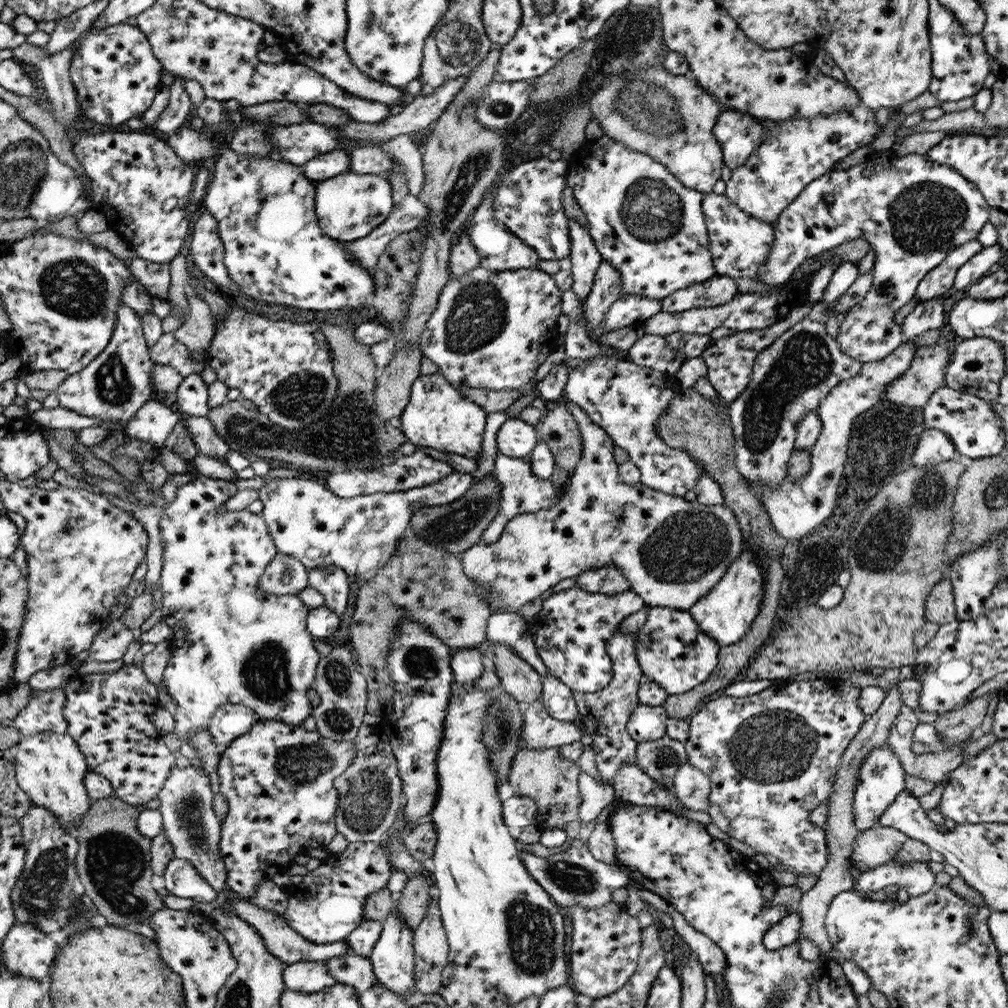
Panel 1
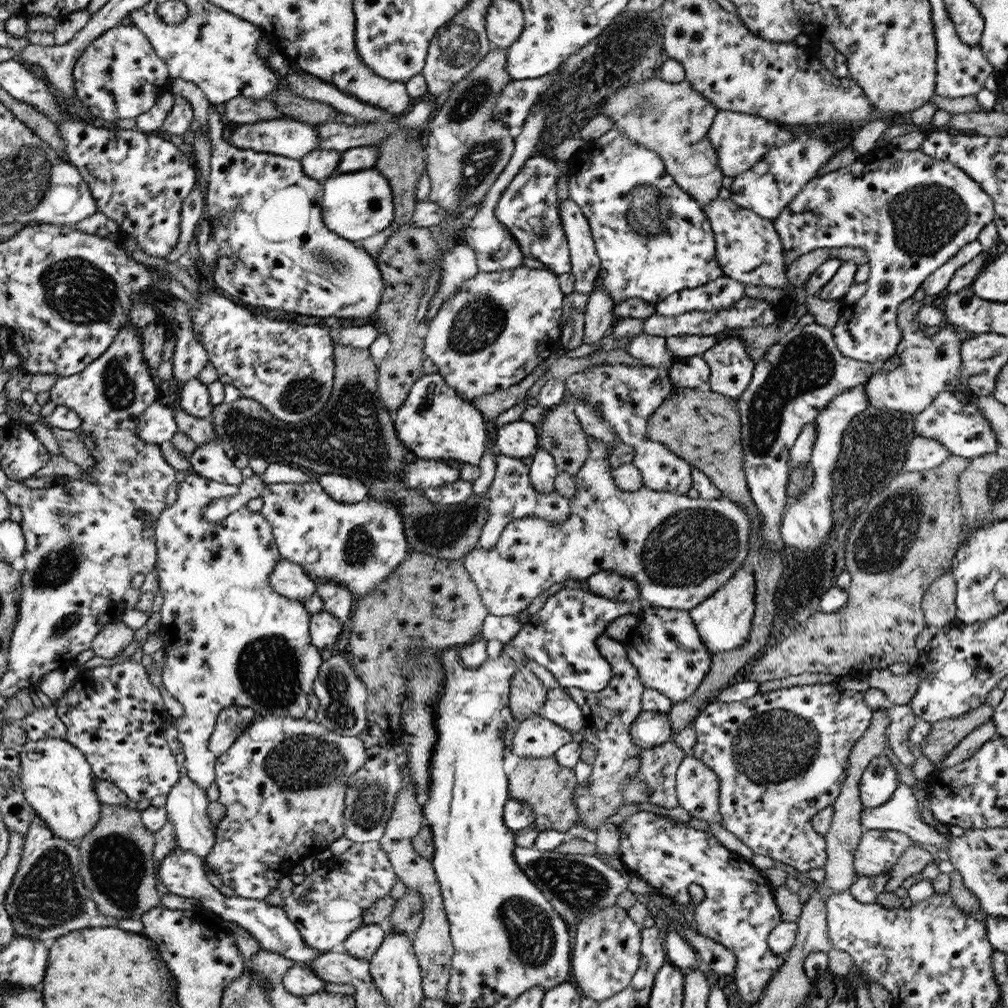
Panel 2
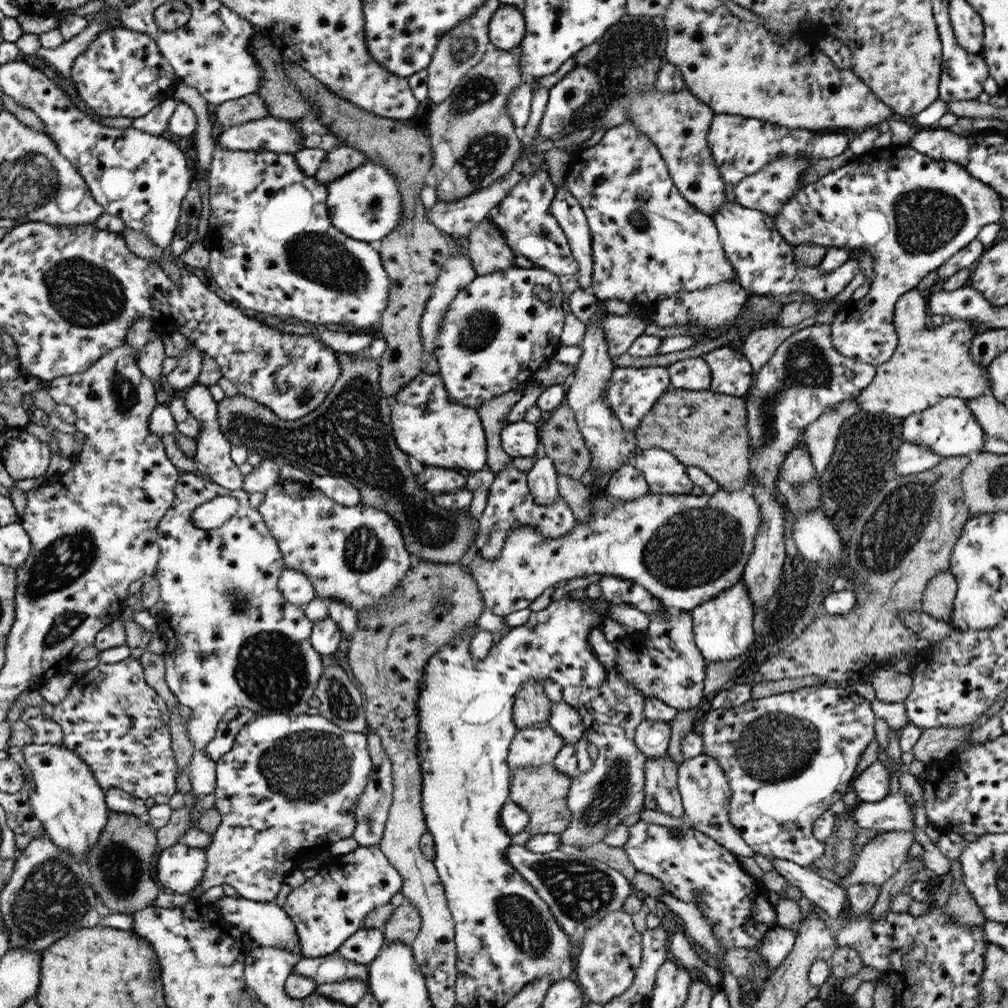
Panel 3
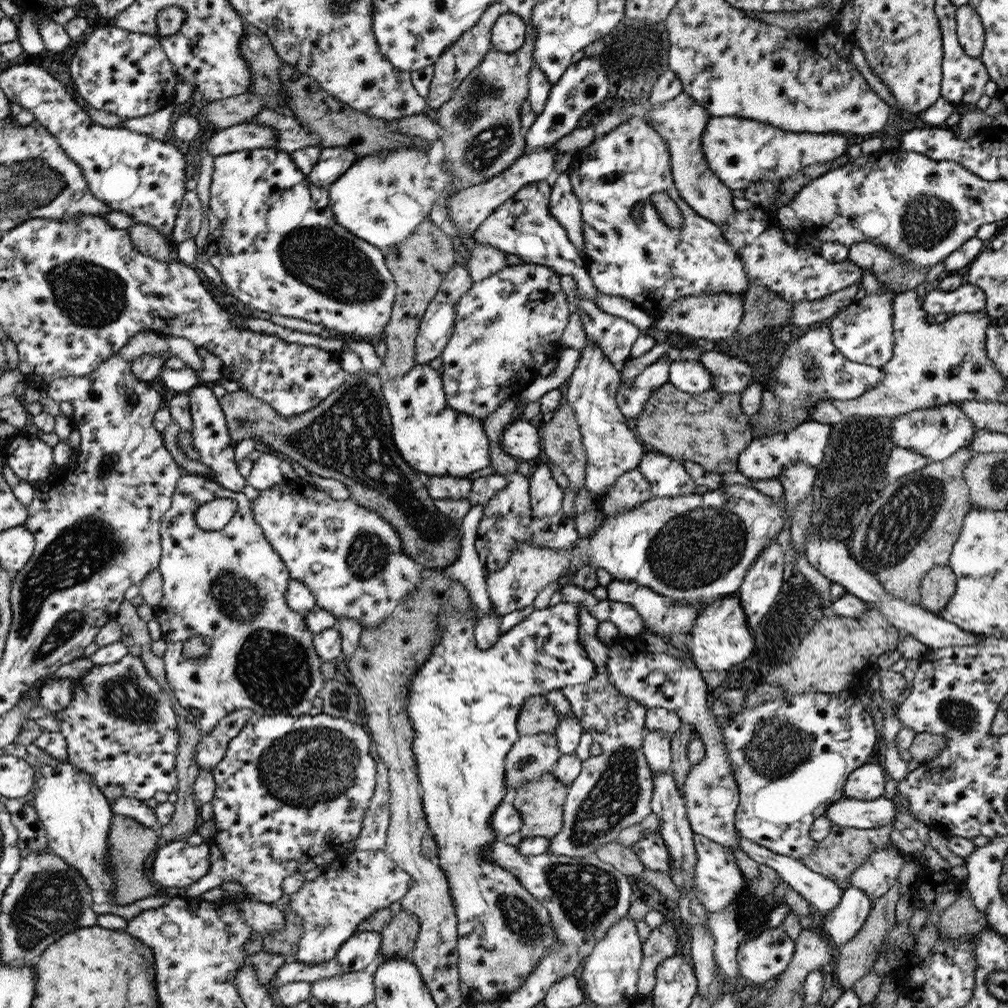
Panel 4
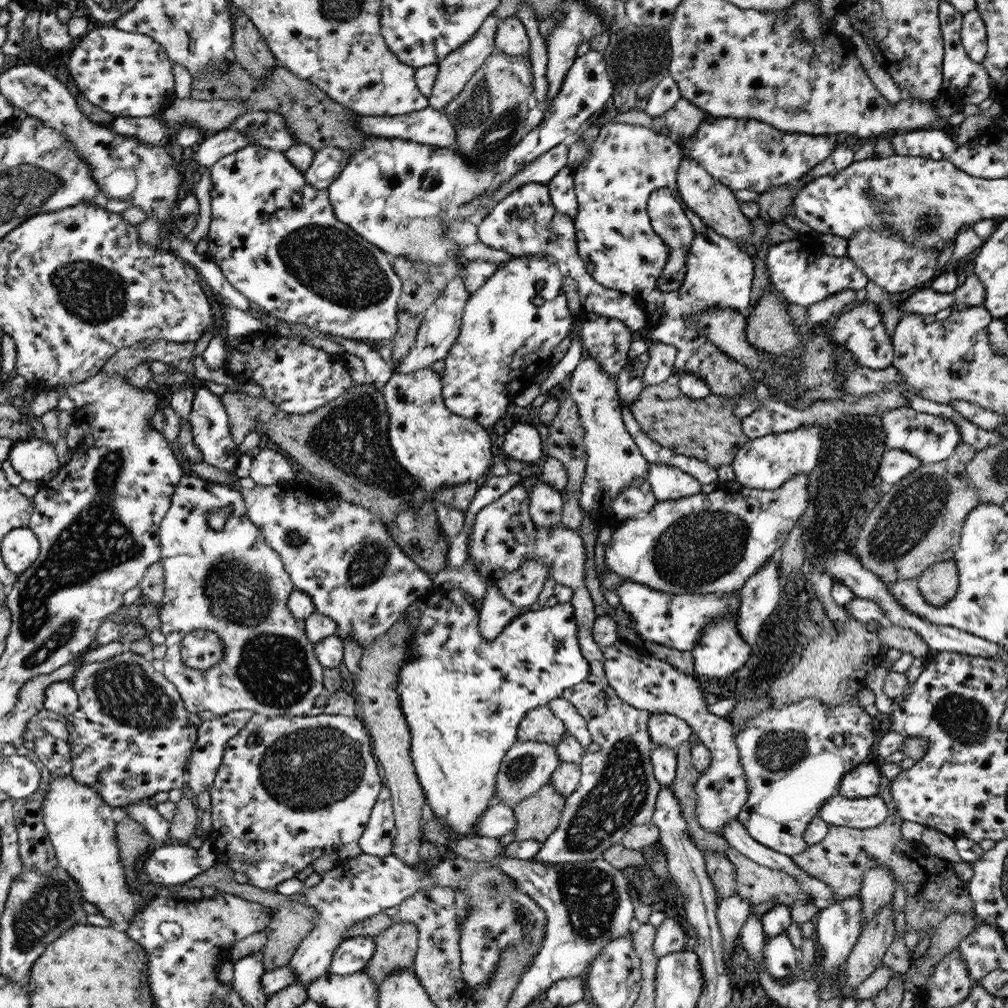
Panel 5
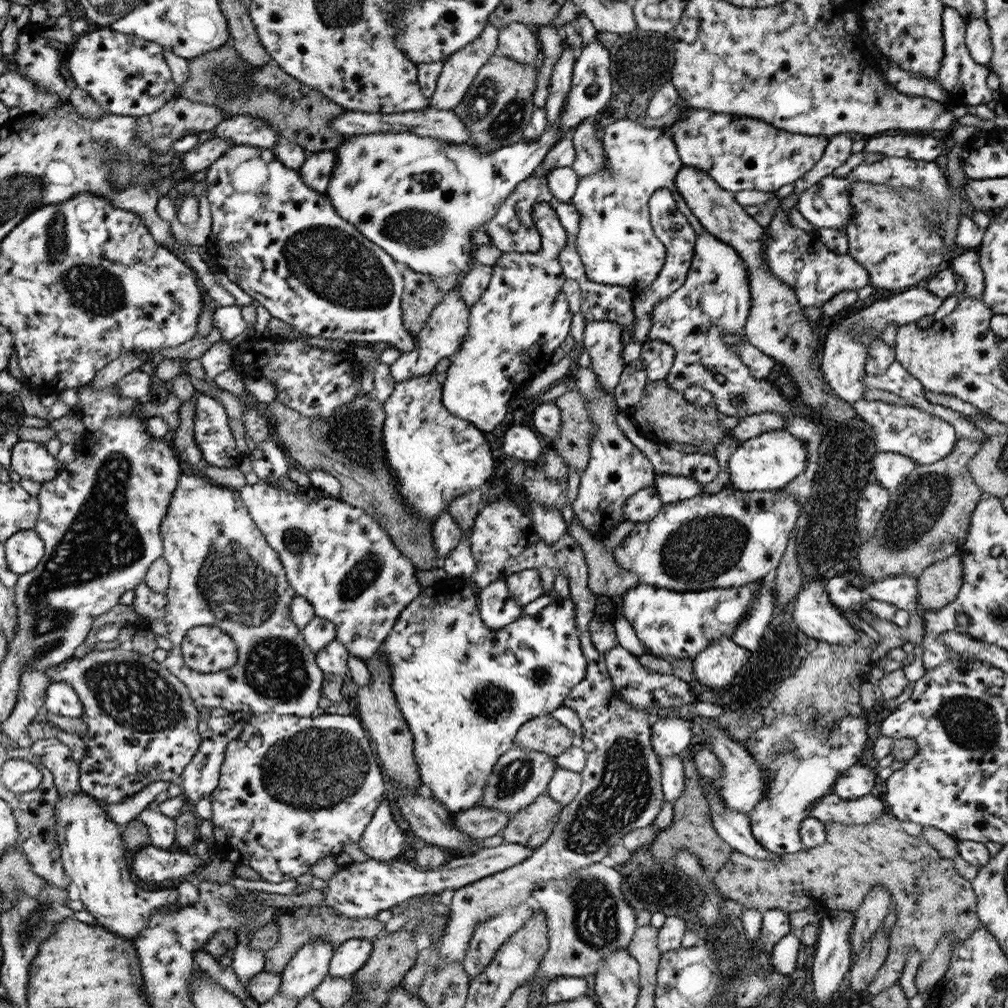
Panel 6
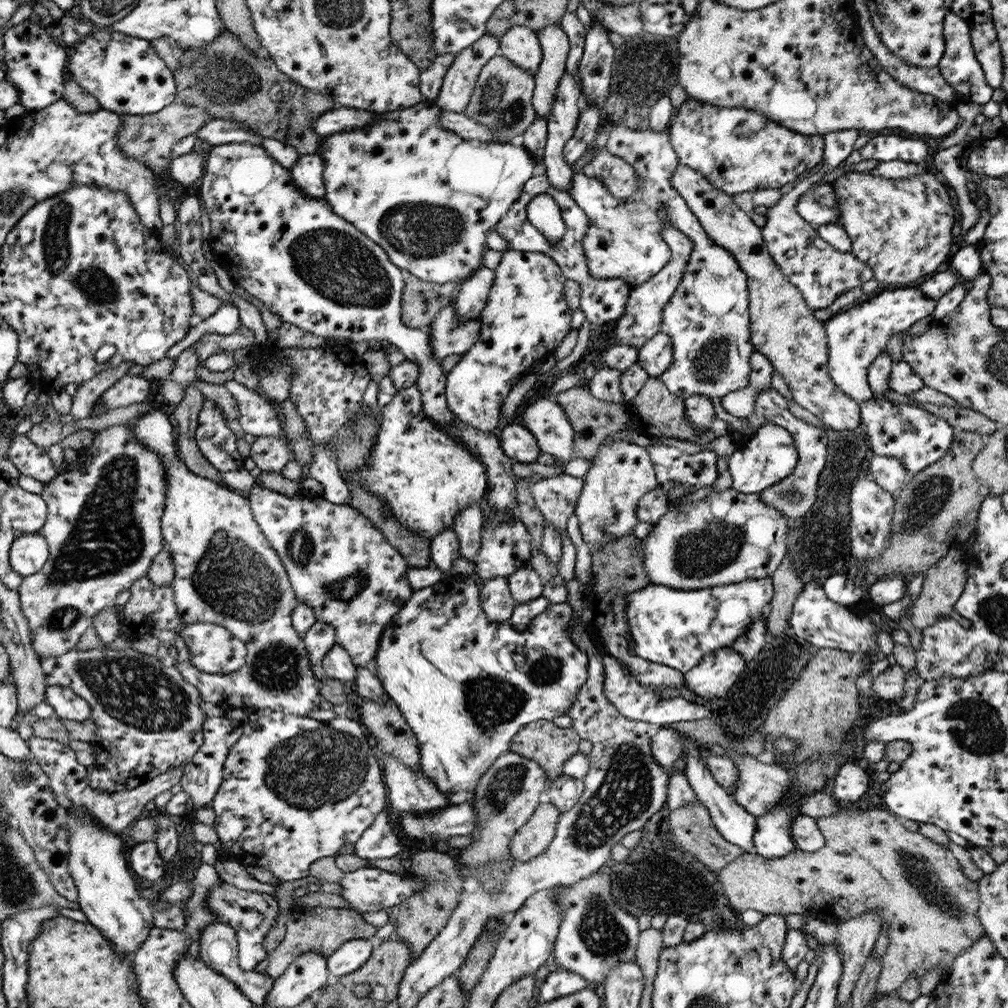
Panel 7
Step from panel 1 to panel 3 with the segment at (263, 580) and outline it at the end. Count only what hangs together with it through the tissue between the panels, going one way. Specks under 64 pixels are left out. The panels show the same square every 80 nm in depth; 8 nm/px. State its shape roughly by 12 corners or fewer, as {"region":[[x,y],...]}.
{"region":[[285,568],[279,590],[296,607],[317,596],[312,581]]}

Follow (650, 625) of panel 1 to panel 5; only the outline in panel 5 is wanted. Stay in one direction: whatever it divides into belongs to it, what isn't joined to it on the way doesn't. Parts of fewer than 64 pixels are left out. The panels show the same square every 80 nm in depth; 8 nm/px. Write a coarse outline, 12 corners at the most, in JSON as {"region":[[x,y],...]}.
{"region":[[602,648],[616,696],[684,720],[712,755],[698,822],[736,819],[749,786],[732,726],[700,681],[634,648]]}

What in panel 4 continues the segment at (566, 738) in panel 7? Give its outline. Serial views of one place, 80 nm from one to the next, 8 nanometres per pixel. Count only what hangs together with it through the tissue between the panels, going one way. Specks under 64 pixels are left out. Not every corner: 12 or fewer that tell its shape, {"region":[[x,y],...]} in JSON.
{"region":[[533,694],[519,714],[519,735],[555,735],[559,716]]}

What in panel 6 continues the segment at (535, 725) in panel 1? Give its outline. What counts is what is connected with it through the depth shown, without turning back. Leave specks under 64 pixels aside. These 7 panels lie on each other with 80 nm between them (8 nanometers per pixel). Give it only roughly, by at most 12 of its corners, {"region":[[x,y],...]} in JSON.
{"region":[[512,746],[480,805],[514,817],[550,787],[557,760]]}

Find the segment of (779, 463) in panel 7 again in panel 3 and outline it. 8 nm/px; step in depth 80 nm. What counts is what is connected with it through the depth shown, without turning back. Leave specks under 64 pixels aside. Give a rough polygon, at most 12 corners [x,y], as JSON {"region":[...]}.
{"region":[[857,398],[826,409],[803,428],[816,477],[823,475],[844,419],[861,410]]}

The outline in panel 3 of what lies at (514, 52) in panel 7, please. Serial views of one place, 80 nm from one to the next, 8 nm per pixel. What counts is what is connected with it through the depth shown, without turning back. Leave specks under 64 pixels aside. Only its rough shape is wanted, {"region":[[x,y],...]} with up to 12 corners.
{"region":[[504,4],[491,18],[491,47],[511,51],[526,33],[526,16]]}

